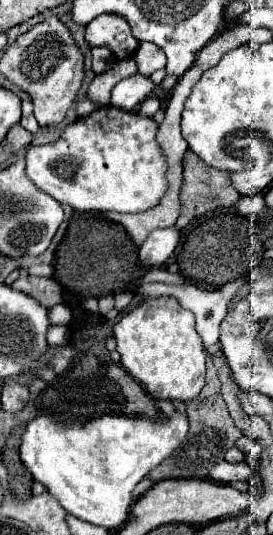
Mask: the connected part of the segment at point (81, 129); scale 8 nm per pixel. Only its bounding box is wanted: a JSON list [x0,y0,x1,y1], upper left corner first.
[26,106,166,212]

